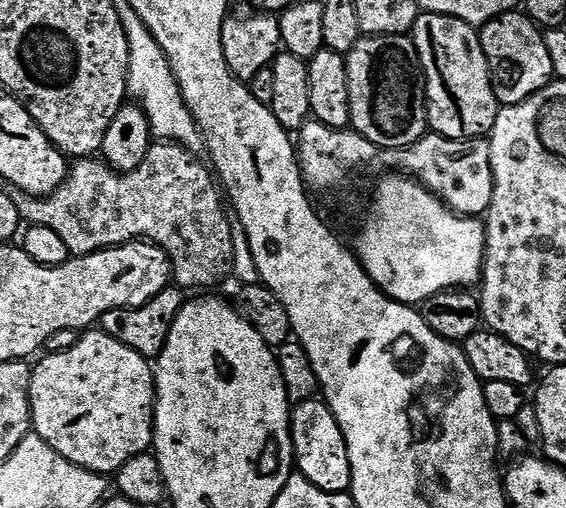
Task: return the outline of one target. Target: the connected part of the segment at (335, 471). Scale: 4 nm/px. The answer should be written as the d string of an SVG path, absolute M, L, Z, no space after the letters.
M306 400L292 407L291 441L298 475L309 478L313 486L326 492L347 492L350 489L349 446L345 446L345 434L341 434L341 426L337 426L337 418L326 400Z

